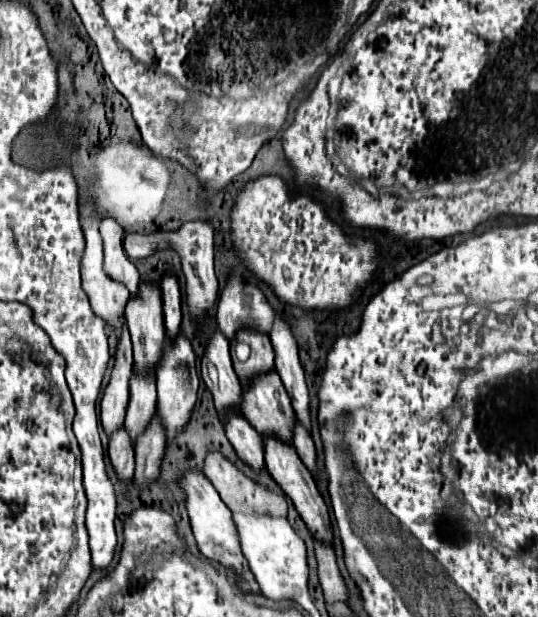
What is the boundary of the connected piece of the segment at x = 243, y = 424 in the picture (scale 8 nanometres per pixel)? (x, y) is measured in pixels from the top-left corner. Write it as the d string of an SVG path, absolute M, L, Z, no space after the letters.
M231 414L227 418L225 432L237 456L247 466L251 466L255 472L263 472L265 470L265 450L261 450L259 432L241 414Z

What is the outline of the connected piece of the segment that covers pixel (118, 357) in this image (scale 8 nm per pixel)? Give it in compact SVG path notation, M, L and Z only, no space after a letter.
M127 328L123 330L121 342L115 354L115 368L111 372L109 386L105 388L101 400L101 424L105 434L113 434L119 430L125 420L125 406L129 404L129 378L133 374L133 352Z

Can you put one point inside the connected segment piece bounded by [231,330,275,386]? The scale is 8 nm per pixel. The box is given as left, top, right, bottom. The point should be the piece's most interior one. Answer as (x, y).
(262, 358)

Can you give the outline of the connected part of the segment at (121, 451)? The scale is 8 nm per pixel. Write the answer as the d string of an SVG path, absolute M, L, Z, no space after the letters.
M121 428L119 432L115 432L111 436L107 454L109 454L111 466L113 466L113 472L117 474L117 478L123 480L125 484L129 484L133 478L133 470L135 470L135 458L133 458L133 446L129 442L125 428Z

